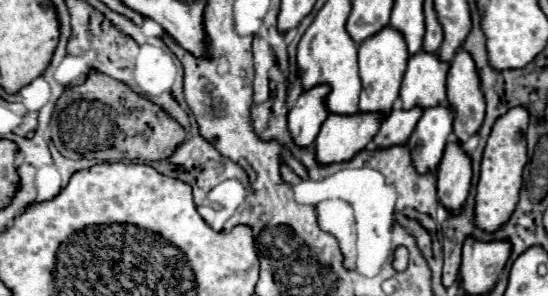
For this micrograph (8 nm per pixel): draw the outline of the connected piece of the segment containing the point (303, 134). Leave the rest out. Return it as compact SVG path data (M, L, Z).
M314 85L312 89L302 91L298 101L288 113L288 129L300 147L308 147L314 143L320 125L328 117L328 109L324 109L324 101L328 99L328 85Z

